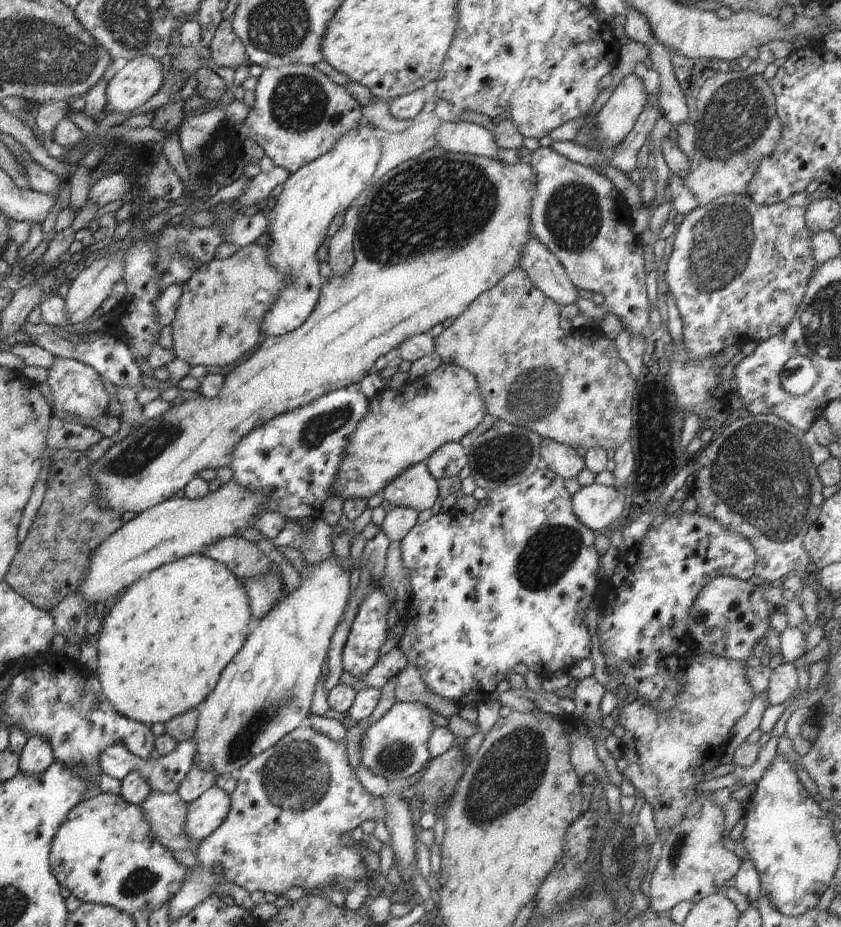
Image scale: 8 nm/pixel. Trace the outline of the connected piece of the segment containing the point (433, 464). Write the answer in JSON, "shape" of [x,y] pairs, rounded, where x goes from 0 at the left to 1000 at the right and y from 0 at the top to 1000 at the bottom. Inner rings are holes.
{"shape":[[[545,477],[527,479],[507,496],[511,511],[518,518],[545,513],[555,501],[558,484]]]}

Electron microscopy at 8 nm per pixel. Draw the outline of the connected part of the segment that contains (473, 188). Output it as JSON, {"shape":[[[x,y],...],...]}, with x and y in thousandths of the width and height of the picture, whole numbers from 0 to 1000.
{"shape":[[[518,157],[502,165],[497,170],[483,173],[476,176],[471,181],[459,186],[451,193],[446,193],[438,203],[436,216],[427,228],[426,242],[423,244],[423,255],[420,261],[421,285],[414,296],[409,298],[385,301],[380,309],[378,328],[373,337],[366,341],[366,345],[338,361],[320,362],[309,371],[306,379],[293,389],[278,397],[266,406],[266,414],[262,419],[262,425],[258,429],[245,429],[243,426],[235,429],[216,429],[203,436],[201,443],[196,444],[189,451],[174,452],[166,462],[159,462],[156,467],[145,474],[143,478],[137,478],[130,483],[119,495],[109,497],[109,503],[105,507],[109,520],[114,522],[114,546],[119,550],[133,550],[138,554],[163,556],[201,537],[209,536],[212,531],[220,529],[220,524],[235,510],[245,505],[259,507],[273,503],[276,494],[273,490],[278,488],[278,481],[289,472],[293,472],[302,462],[312,460],[319,453],[335,449],[341,444],[347,444],[359,438],[366,438],[379,427],[392,425],[397,421],[411,420],[445,399],[445,391],[452,384],[465,385],[470,378],[485,365],[490,362],[507,360],[518,350],[527,350],[530,345],[545,343],[573,317],[595,304],[611,289],[618,288],[618,272],[633,257],[630,248],[630,232],[633,227],[633,216],[637,207],[637,190],[629,176],[621,173],[614,177],[602,177],[595,172],[578,170],[578,168],[566,168],[554,165],[528,164],[526,160]]]}

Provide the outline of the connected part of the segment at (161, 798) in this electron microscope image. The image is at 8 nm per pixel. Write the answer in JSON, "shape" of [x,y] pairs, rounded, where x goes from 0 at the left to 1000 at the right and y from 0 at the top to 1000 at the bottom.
{"shape":[[[181,853],[168,867],[174,878],[182,902],[205,919],[226,917],[232,920],[239,908],[227,906],[219,895],[224,866],[219,865],[210,854],[190,857]]]}

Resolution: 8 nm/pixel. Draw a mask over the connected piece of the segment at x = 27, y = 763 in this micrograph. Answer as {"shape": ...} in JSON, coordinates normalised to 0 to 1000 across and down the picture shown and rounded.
{"shape":[[[50,794],[32,796],[26,811],[23,813],[23,832],[26,835],[50,835],[64,822],[62,805]]]}

